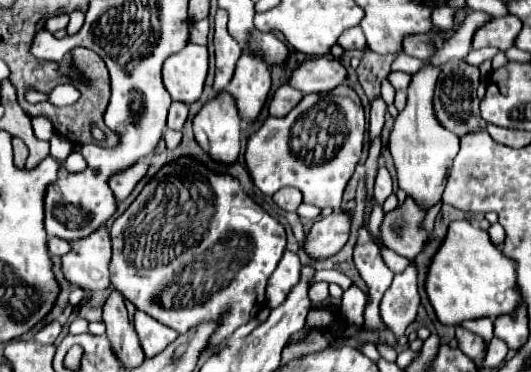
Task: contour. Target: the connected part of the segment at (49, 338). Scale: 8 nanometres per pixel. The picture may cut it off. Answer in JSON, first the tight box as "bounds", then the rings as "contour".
{"bounds":[35,321,61,345],"contour":[[[53,321],[47,327],[43,327],[39,333],[35,333],[35,341],[43,343],[43,345],[55,343],[55,339],[59,337],[59,333],[61,333],[61,325],[59,325],[59,321]]]}

